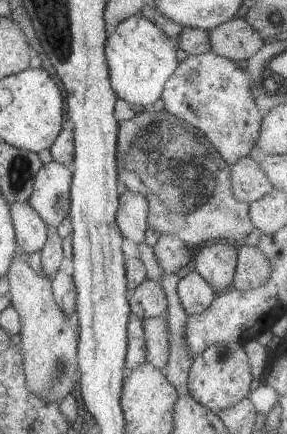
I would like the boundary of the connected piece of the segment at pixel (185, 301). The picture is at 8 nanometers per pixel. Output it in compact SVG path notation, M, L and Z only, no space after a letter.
M196 272L189 273L179 281L177 294L184 311L189 316L202 313L218 295L212 286L208 285L208 282Z

